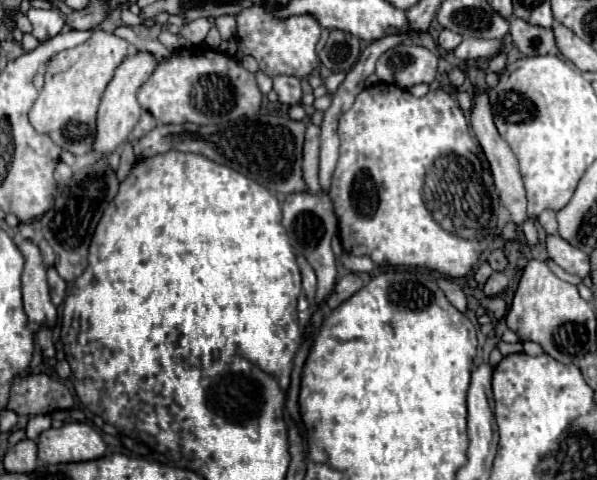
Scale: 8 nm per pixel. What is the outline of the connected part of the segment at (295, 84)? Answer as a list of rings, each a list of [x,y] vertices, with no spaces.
[[[273,77],[273,89],[279,95],[279,101],[285,105],[301,103],[301,79],[297,77]]]

